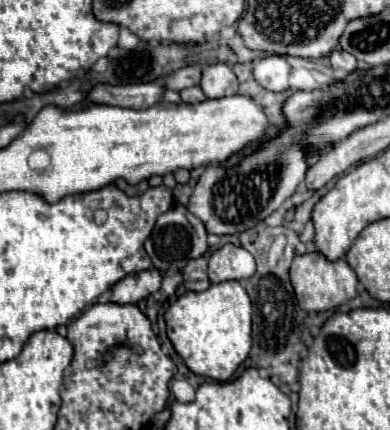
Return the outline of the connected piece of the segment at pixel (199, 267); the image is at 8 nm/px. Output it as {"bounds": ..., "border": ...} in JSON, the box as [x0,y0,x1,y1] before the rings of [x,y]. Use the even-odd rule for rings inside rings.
{"bounds":[182,257,210,291],"border":[[[206,257],[188,261],[188,265],[182,269],[182,277],[184,277],[184,287],[188,291],[206,291],[210,287]]]}

